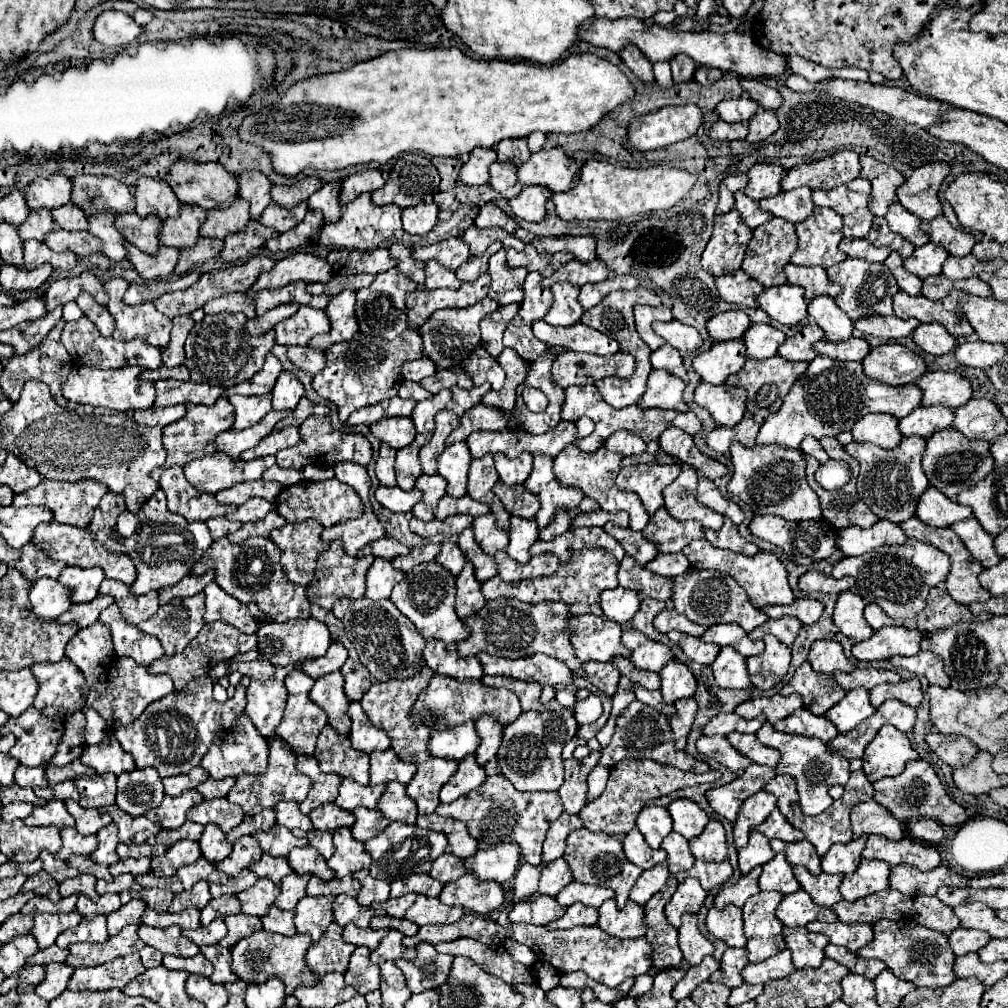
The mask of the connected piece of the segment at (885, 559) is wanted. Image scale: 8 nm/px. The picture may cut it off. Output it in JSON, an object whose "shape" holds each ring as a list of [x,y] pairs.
{"shape":[[[909,540],[903,546],[879,546],[869,554],[857,558],[841,558],[831,576],[855,578],[855,590],[865,602],[879,604],[889,618],[909,620],[915,618],[925,608],[925,600],[931,588],[945,582],[949,574],[949,556],[931,544]]]}

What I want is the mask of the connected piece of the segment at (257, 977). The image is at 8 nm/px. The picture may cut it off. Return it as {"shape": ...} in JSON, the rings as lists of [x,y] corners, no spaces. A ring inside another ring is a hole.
{"shape":[[[259,930],[259,932],[239,940],[231,948],[231,954],[233,954],[231,970],[245,984],[263,984],[269,978],[279,978],[285,984],[285,992],[289,996],[299,986],[311,988],[315,984],[315,978],[311,976],[311,970],[307,968],[305,958],[303,958],[309,946],[311,946],[311,940],[307,940],[307,936],[299,936],[299,934],[295,934],[295,936],[277,936],[273,932]]]}

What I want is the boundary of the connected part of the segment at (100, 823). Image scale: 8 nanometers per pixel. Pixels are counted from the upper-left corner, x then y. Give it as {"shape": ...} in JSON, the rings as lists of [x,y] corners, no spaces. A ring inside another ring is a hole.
{"shape":[[[67,800],[65,806],[71,812],[71,816],[75,818],[77,832],[83,834],[83,836],[93,836],[93,834],[97,834],[101,828],[105,828],[111,822],[109,816],[103,816],[101,812],[95,812],[95,810],[85,810],[73,800]]]}

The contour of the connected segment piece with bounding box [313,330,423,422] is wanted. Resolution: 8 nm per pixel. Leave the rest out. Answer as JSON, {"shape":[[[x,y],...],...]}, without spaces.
{"shape":[[[407,330],[403,336],[387,342],[387,340],[373,340],[373,350],[367,342],[367,336],[355,336],[351,342],[341,342],[325,352],[327,364],[325,368],[315,374],[313,390],[331,400],[339,410],[339,420],[347,422],[349,414],[371,404],[381,404],[383,400],[391,400],[397,396],[397,390],[403,382],[401,364],[405,360],[421,358],[421,340],[417,330]]]}

